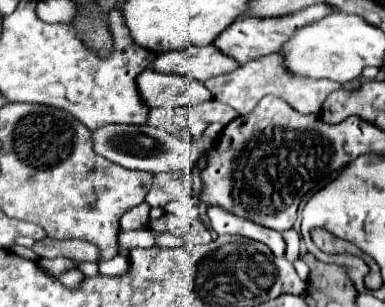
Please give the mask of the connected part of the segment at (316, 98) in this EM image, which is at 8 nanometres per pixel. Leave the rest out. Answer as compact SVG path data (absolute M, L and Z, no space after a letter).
M277 53L273 55L265 55L265 57L257 57L241 67L237 67L235 71L227 73L227 75L219 75L213 79L205 81L205 87L211 91L215 101L227 103L231 105L239 115L247 115L249 111L253 111L253 107L265 97L265 95L275 95L281 97L283 101L287 101L297 113L309 115L309 113L319 113L325 97L329 93L333 93L335 89L341 89L341 85L335 85L333 81L307 81L303 77L291 77L283 67L281 67L281 57Z

